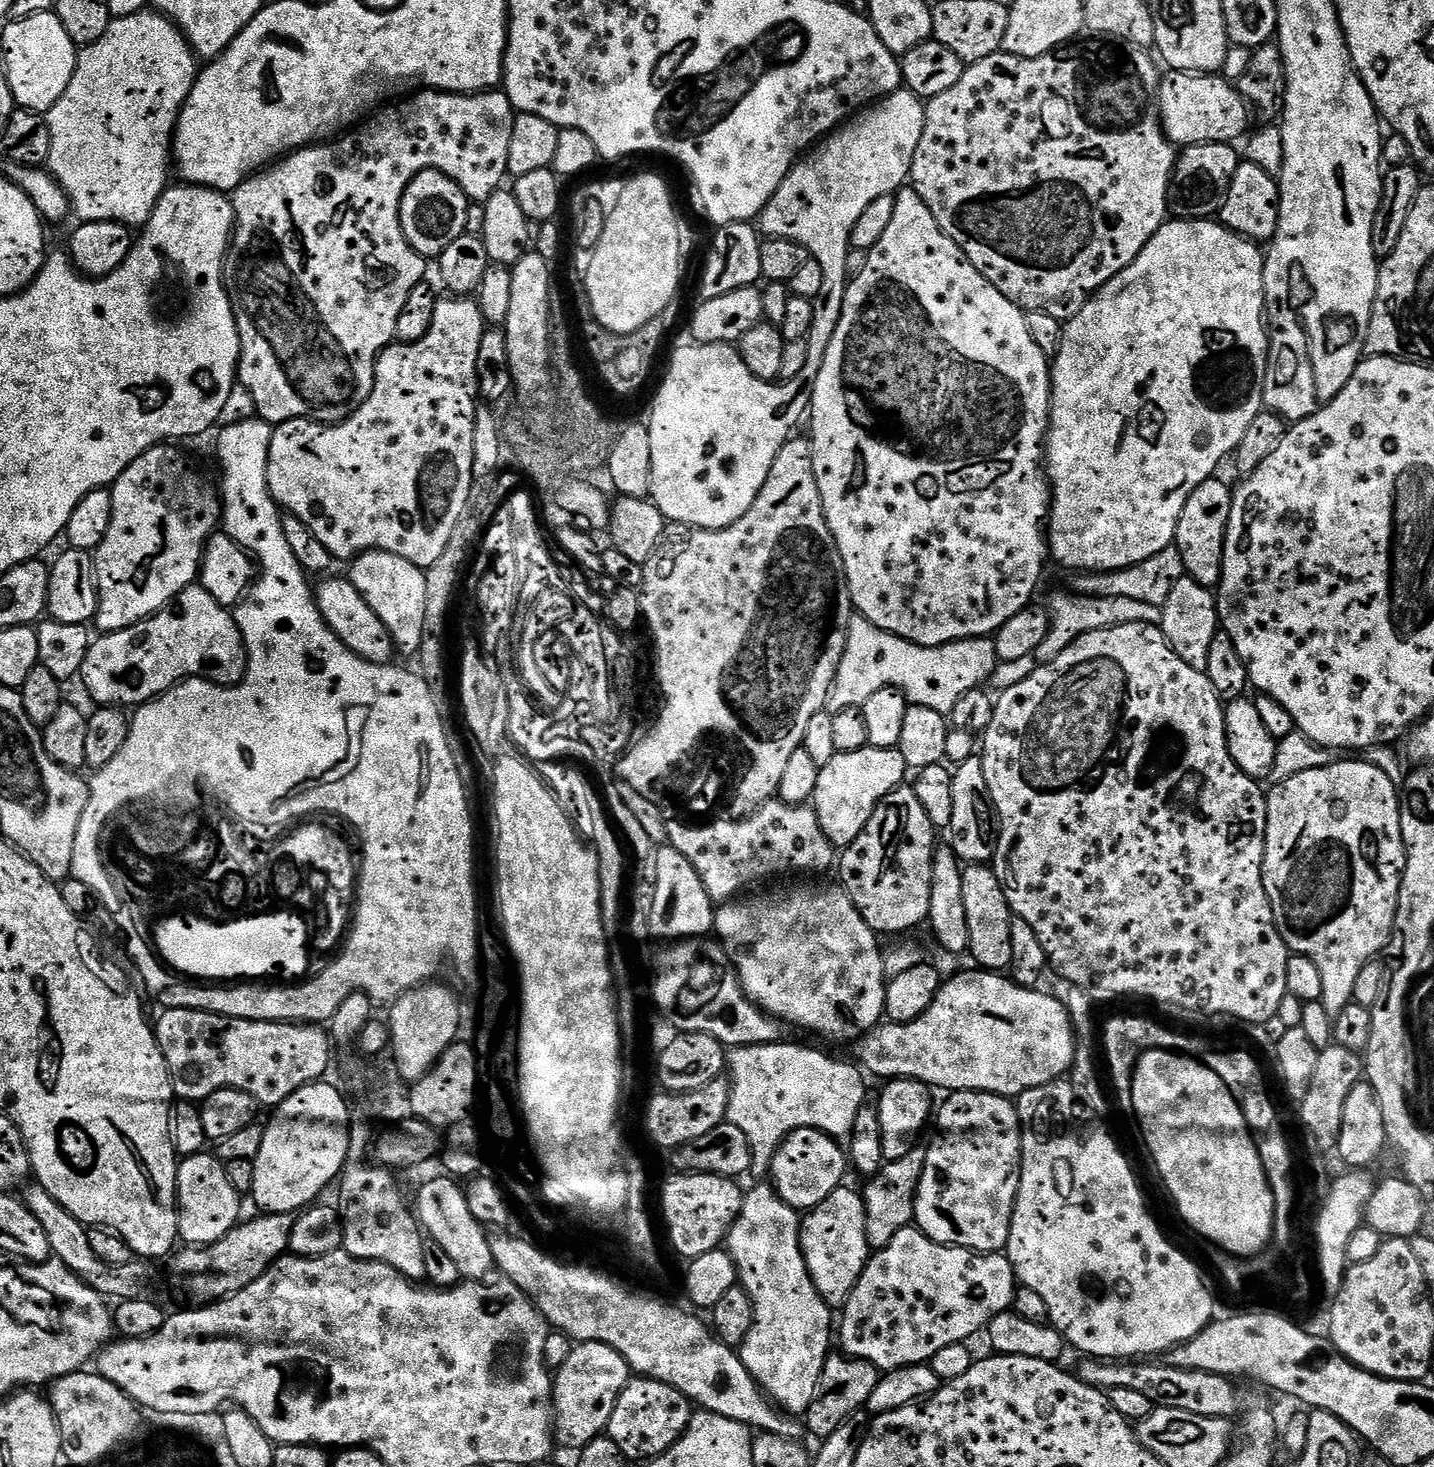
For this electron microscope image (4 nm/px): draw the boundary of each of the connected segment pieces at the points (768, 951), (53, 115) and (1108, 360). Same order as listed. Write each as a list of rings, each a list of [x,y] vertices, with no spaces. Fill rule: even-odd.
[[[800,884],[797,888],[780,888],[777,892],[768,892],[765,896],[752,896],[749,900],[737,898],[721,903],[716,908],[715,935],[719,943],[724,945],[724,951],[732,957],[732,962],[736,966],[736,972],[740,975],[740,984],[749,998],[760,1005],[770,1016],[785,1025],[797,1024],[800,1028],[805,1028],[808,1032],[813,1032],[816,1036],[825,1036],[828,1040],[837,1040],[844,1044],[847,1040],[859,1041],[868,1035],[873,1028],[877,1027],[885,1019],[884,999],[886,998],[886,956],[880,953],[880,944],[877,933],[862,918],[862,914],[854,906],[854,902],[848,897],[843,887],[835,886],[831,888],[828,884]]]
[[[145,10],[134,14],[133,16],[117,16],[112,21],[112,25],[108,28],[107,36],[98,38],[98,42],[94,42],[88,48],[80,48],[78,55],[76,57],[76,69],[74,74],[70,78],[70,86],[66,86],[66,90],[62,94],[62,98],[58,98],[58,102],[54,102],[54,106],[46,114],[46,119],[48,125],[50,126],[50,154],[48,155],[48,162],[46,168],[48,172],[51,173],[53,179],[57,181],[64,188],[65,194],[71,201],[71,209],[80,215],[79,219],[81,221],[89,220],[90,222],[118,222],[119,224],[127,224],[129,228],[136,230],[141,226],[148,223],[150,214],[154,214],[156,209],[156,204],[160,201],[160,195],[163,194],[164,189],[169,187],[170,180],[168,180],[168,168],[170,172],[170,165],[173,163],[174,157],[172,154],[172,137],[176,134],[176,124],[180,120],[180,112],[184,109],[184,103],[188,101],[189,94],[192,93],[192,87],[196,81],[198,75],[198,67],[196,68],[196,63],[198,63],[197,57],[194,55],[191,46],[188,44],[188,39],[184,36],[184,33],[168,19],[167,16],[161,16],[159,12],[155,10]]]
[[[1169,219],[1156,231],[1154,238],[1110,282],[1103,284],[1088,299],[1086,306],[1073,320],[1064,324],[1064,336],[1060,348],[1050,364],[1052,373],[1052,412],[1048,415],[1046,437],[1046,471],[1052,490],[1052,503],[1048,513],[1046,535],[1048,551],[1064,570],[1081,572],[1117,572],[1154,558],[1158,550],[1173,547],[1178,530],[1178,518],[1182,518],[1182,506],[1186,498],[1194,494],[1202,482],[1217,475],[1216,467],[1235,453],[1242,442],[1242,434],[1250,422],[1258,418],[1264,408],[1264,379],[1268,365],[1268,330],[1264,311],[1264,257],[1255,243],[1231,232],[1215,219]]]

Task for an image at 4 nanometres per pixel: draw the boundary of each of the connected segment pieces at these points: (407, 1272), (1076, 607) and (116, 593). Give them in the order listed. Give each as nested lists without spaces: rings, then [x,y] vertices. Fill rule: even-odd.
[[[349,1163],[339,1177],[340,1204],[338,1211],[344,1231],[343,1251],[359,1260],[382,1262],[407,1280],[427,1281],[424,1242],[425,1233],[413,1209],[404,1201],[404,1192],[387,1167],[379,1163]]]
[[[1060,590],[1052,600],[1048,618],[1048,633],[1042,638],[1042,646],[1036,648],[1036,659],[1047,662],[1058,658],[1066,646],[1070,646],[1082,634],[1094,630],[1106,630],[1114,626],[1127,624],[1155,624],[1162,622],[1162,608],[1150,606],[1147,602],[1138,602],[1135,598],[1106,598],[1105,596],[1075,596],[1073,592]]]
[[[157,446],[146,450],[137,460],[130,462],[130,466],[126,466],[126,470],[118,477],[115,484],[111,485],[112,493],[112,517],[110,518],[110,530],[106,530],[106,538],[102,538],[102,542],[94,549],[94,559],[96,561],[96,585],[98,586],[98,594],[100,601],[98,602],[98,610],[94,621],[95,627],[101,629],[101,633],[107,634],[117,632],[123,628],[134,626],[143,620],[149,620],[157,612],[161,612],[163,608],[167,608],[169,603],[176,599],[176,596],[182,590],[193,587],[197,583],[200,575],[200,563],[204,561],[204,546],[208,539],[212,537],[212,533],[217,531],[218,525],[222,520],[222,500],[216,492],[188,465],[188,460],[179,452],[176,446]]]

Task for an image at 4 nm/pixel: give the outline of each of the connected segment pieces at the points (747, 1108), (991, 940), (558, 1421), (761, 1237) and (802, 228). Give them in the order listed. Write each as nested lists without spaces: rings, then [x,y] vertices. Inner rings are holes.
[[[788,1043],[737,1048],[730,1056],[732,1094],[727,1123],[746,1134],[756,1170],[771,1169],[780,1143],[799,1128],[816,1128],[837,1138],[851,1137],[854,1118],[866,1099],[864,1080],[856,1073],[855,1063],[847,1064],[816,1048]]]
[[[970,864],[962,874],[962,903],[966,905],[966,926],[970,926],[968,952],[977,960],[981,969],[1003,973],[1011,969],[1010,928],[1014,919],[1012,907],[1008,905],[1008,893],[1004,881],[991,872],[988,864]]]
[[[590,1342],[589,1344],[577,1343],[572,1352],[562,1362],[560,1368],[555,1369],[554,1383],[552,1386],[551,1407],[554,1409],[554,1436],[557,1441],[569,1444],[573,1450],[579,1450],[585,1444],[589,1444],[597,1436],[601,1435],[607,1429],[610,1422],[610,1414],[614,1414],[614,1406],[622,1394],[622,1390],[628,1384],[630,1379],[630,1369],[626,1358],[618,1354],[605,1344]]]
[[[765,1182],[744,1192],[740,1212],[726,1237],[726,1251],[736,1264],[739,1287],[746,1290],[754,1306],[754,1326],[750,1334],[746,1334],[744,1343],[739,1345],[739,1358],[757,1384],[764,1389],[768,1399],[793,1418],[803,1417],[814,1402],[820,1375],[830,1355],[828,1347],[834,1344],[834,1312],[818,1294],[810,1278],[810,1270],[800,1245],[801,1223],[801,1213],[791,1208],[771,1183]]]
[[[901,90],[891,92],[875,105],[851,117],[840,125],[835,132],[824,137],[786,174],[782,186],[770,198],[758,217],[758,228],[765,237],[786,238],[798,242],[808,251],[809,257],[822,266],[824,281],[822,297],[830,298],[836,292],[846,294],[850,283],[848,253],[852,248],[852,231],[862,218],[866,206],[874,202],[874,198],[890,196],[900,191],[909,183],[914,162],[914,151],[922,138],[924,129],[924,110],[926,104],[913,92]]]

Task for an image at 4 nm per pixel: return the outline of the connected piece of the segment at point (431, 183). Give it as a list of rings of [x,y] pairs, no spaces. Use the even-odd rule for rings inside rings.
[[[433,168],[418,173],[406,186],[400,203],[400,225],[412,249],[425,258],[440,257],[450,242],[468,232],[469,203],[467,191],[459,188],[446,174]]]

